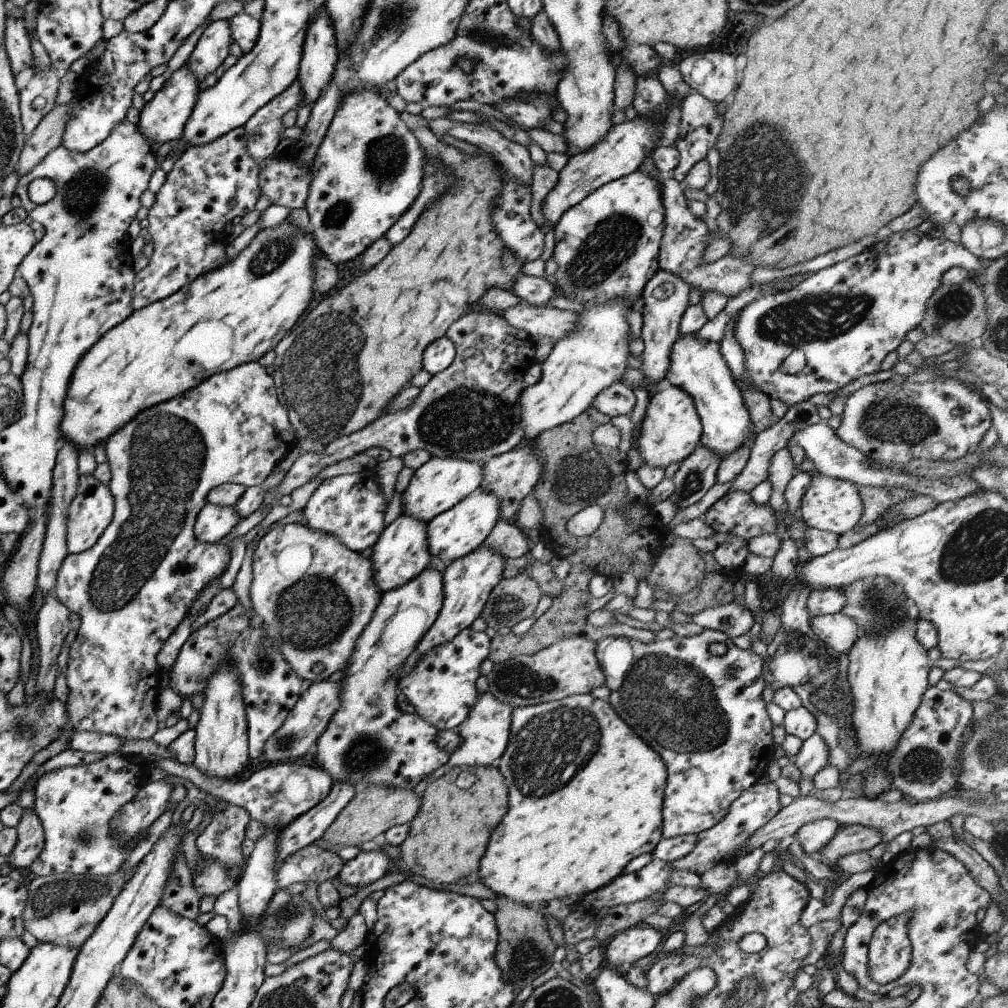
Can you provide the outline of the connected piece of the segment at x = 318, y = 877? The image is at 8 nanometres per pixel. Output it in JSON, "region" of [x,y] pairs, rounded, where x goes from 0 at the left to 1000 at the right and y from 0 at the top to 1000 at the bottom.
{"region":[[[310,836],[292,849],[286,849],[274,866],[275,881],[287,881],[298,875],[322,875],[333,871],[343,857],[333,845]]]}

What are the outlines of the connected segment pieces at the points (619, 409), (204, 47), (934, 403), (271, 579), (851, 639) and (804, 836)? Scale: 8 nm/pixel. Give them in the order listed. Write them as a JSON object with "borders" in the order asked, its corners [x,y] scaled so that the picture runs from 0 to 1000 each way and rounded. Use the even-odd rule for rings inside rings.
{"borders":[[[[617,378],[609,379],[601,387],[597,387],[587,399],[587,404],[592,405],[593,409],[606,414],[614,411],[625,412],[629,403],[631,403],[631,393]]],[[[226,19],[208,22],[204,30],[199,35],[196,35],[196,42],[182,65],[185,65],[187,69],[190,69],[194,73],[196,81],[201,80],[205,74],[214,71],[214,67],[222,62],[227,55],[227,47],[231,41],[230,30],[228,30]]],[[[930,374],[925,379],[915,381],[897,378],[892,383],[883,377],[865,380],[846,389],[839,396],[830,432],[839,442],[847,443],[870,458],[899,459],[904,454],[949,457],[970,447],[976,431],[985,423],[980,400],[972,388],[962,387],[958,380],[944,375]]],[[[288,519],[276,521],[258,532],[251,550],[250,563],[250,606],[260,613],[260,623],[273,635],[272,641],[278,645],[289,664],[306,679],[324,676],[331,667],[343,665],[343,657],[380,590],[371,577],[369,557],[339,542],[339,538],[330,530],[319,530],[315,526],[312,528],[302,520]],[[313,660],[320,662],[316,669],[311,667]]],[[[833,608],[810,611],[804,615],[804,623],[820,642],[833,648],[841,648],[853,631],[847,614]]],[[[827,813],[806,813],[806,815],[796,818],[796,821],[792,821],[788,831],[792,832],[798,847],[811,850],[817,839],[831,827],[833,819],[834,817]]]]}

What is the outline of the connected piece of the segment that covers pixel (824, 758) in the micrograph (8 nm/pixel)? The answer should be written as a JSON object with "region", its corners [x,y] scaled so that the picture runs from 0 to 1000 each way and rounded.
{"region":[[[811,726],[801,732],[787,756],[795,766],[795,772],[808,772],[821,756],[821,740]]]}

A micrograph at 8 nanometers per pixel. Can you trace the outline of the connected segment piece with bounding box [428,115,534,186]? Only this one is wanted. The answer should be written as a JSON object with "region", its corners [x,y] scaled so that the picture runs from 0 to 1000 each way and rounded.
{"region":[[[443,114],[438,117],[425,119],[425,127],[435,138],[440,137],[440,135],[446,135],[446,137],[454,137],[455,139],[466,141],[466,143],[470,143],[470,145],[473,145],[480,151],[487,151],[492,161],[499,169],[502,169],[502,173],[504,173],[506,177],[512,177],[514,181],[518,181],[518,185],[528,184],[528,165],[530,165],[530,162],[528,158],[526,158],[523,146],[502,138],[488,126],[477,123],[450,121],[450,119],[446,119],[446,115]]]}

